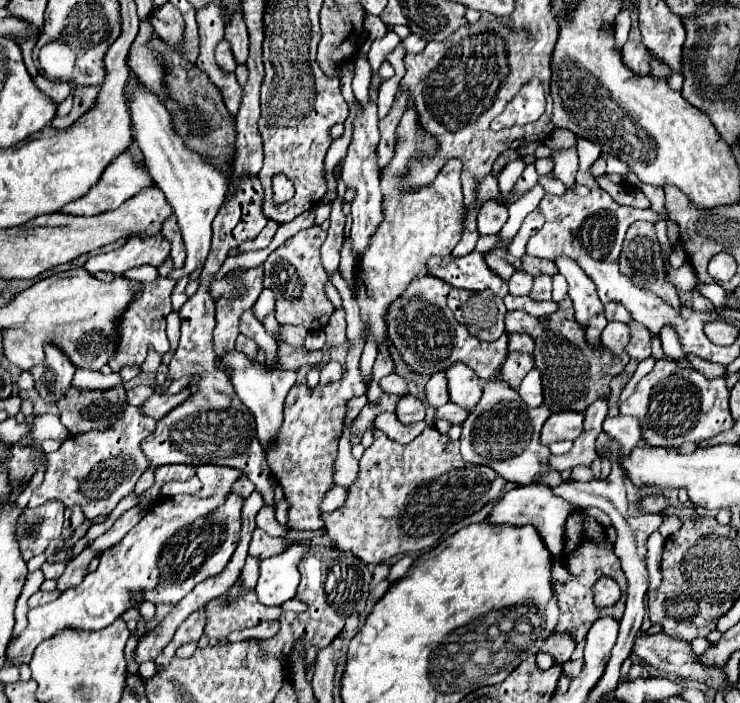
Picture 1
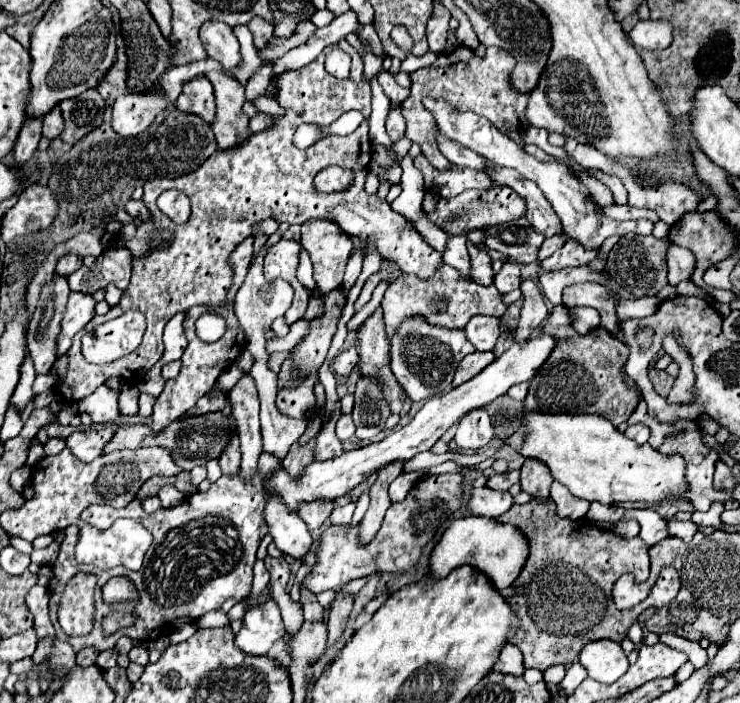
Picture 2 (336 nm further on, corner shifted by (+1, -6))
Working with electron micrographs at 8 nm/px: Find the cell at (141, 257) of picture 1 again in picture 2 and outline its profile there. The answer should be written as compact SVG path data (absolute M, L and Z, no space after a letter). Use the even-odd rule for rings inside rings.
M71 293L67 311L61 321L61 331L59 331L59 341L57 341L57 359L69 351L73 335L81 331L93 317L95 317L93 297L83 295L83 293Z

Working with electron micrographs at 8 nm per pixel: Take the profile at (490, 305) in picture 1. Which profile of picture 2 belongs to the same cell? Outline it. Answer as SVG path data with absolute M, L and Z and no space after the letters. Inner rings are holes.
M475 315L467 323L465 333L467 333L467 339L473 343L475 351L491 351L497 343L499 333L501 333L499 319L485 317L485 315Z

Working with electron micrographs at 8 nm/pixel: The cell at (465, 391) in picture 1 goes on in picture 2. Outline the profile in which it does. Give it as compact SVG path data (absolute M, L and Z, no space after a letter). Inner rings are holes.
M475 409L467 413L459 425L455 435L455 445L459 449L481 449L493 439L493 427L485 409Z

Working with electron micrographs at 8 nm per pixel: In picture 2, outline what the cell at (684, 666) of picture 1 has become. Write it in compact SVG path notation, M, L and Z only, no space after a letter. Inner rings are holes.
M553 499L547 503L529 501L525 505L513 505L497 521L517 527L529 541L529 557L519 579L513 583L515 593L507 597L519 619L517 633L509 637L509 643L521 649L525 667L545 671L557 663L569 665L587 643L597 639L621 643L629 625L647 607L663 607L673 599L671 595L677 597L679 593L681 581L677 579L677 571L663 567L649 597L633 609L619 611L611 597L613 585L625 573L633 573L637 581L649 577L649 545L641 537L625 539L611 531L599 531L585 519L561 519L555 515Z

